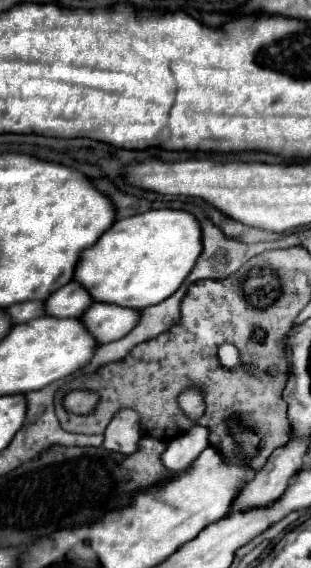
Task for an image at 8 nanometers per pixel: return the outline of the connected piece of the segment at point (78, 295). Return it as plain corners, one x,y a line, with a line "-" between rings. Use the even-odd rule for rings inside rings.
76,281
60,287
44,301
48,317
80,317
92,305
92,297

